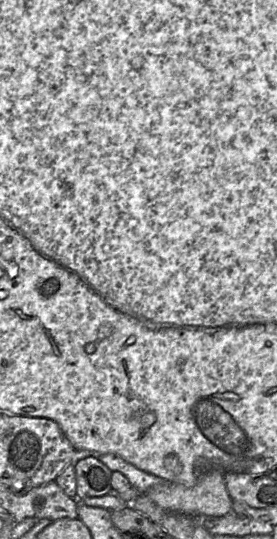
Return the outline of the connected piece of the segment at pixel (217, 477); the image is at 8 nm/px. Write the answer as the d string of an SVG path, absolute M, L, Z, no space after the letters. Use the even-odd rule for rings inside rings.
M221 470L204 473L191 487L166 482L152 487L144 494L166 511L193 517L224 516L233 504Z

